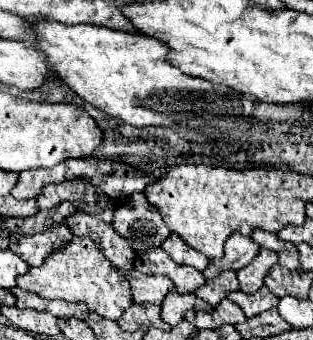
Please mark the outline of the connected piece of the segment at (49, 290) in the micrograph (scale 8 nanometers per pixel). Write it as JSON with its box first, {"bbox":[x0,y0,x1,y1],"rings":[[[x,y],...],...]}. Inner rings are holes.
{"bbox":[17,236,133,320],"rings":[[[73,236],[73,240],[63,250],[55,250],[43,266],[29,268],[25,276],[17,278],[17,286],[49,300],[85,302],[91,312],[97,312],[109,320],[119,320],[125,308],[133,304],[129,280],[117,272],[117,268],[105,258],[97,244],[93,244],[93,240],[77,236]]]}

